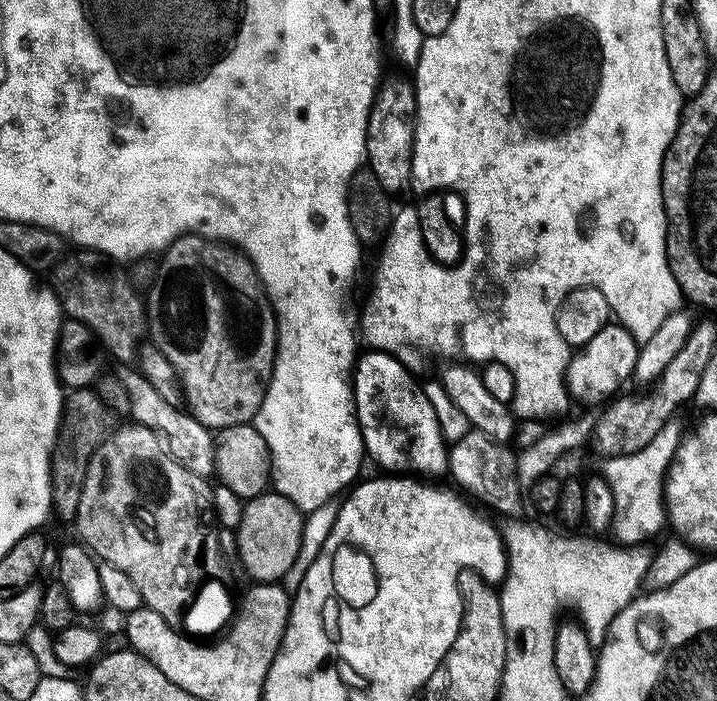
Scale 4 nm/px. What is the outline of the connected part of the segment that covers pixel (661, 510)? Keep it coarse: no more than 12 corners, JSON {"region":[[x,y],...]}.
{"region":[[667,420],[605,459],[610,532],[640,546],[666,524],[664,482],[682,439]]}

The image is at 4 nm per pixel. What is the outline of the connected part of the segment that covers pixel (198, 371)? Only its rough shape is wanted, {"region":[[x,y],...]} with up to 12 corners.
{"region":[[164,249],[146,332],[190,415],[251,424],[276,313],[247,256]]}

